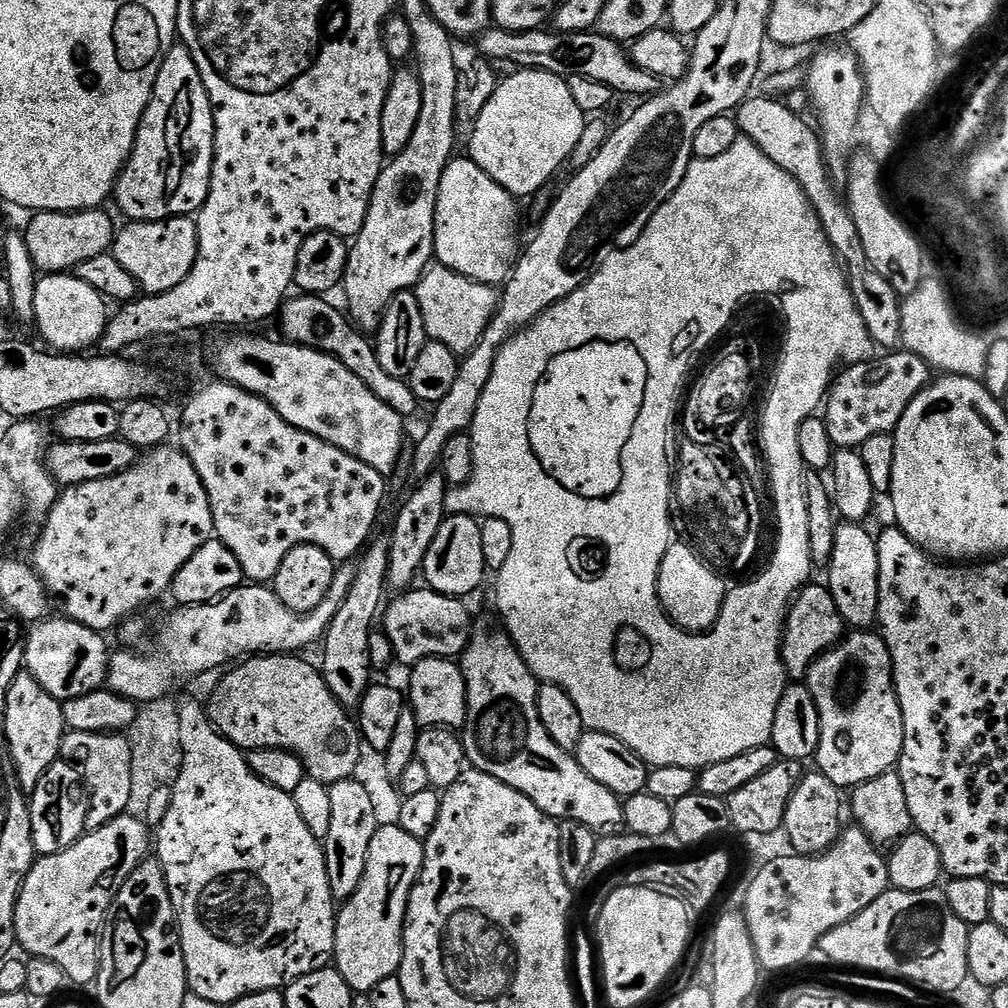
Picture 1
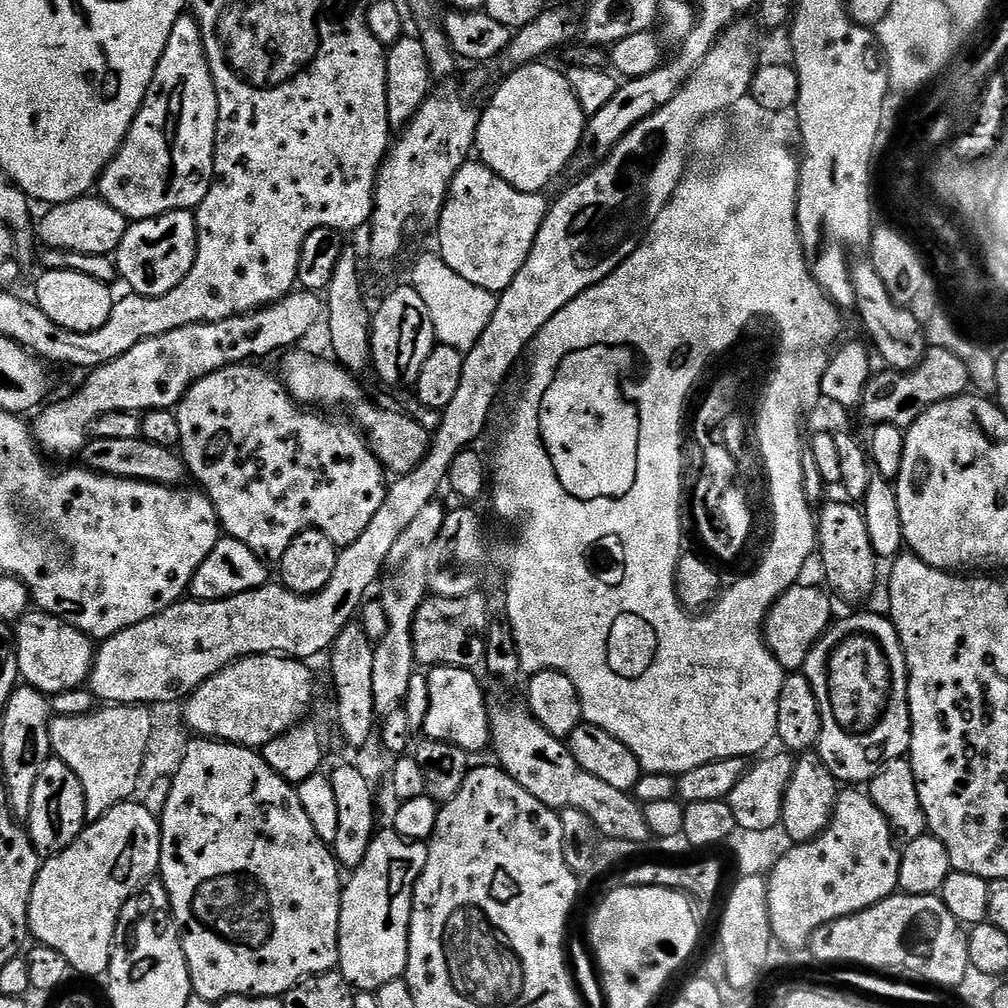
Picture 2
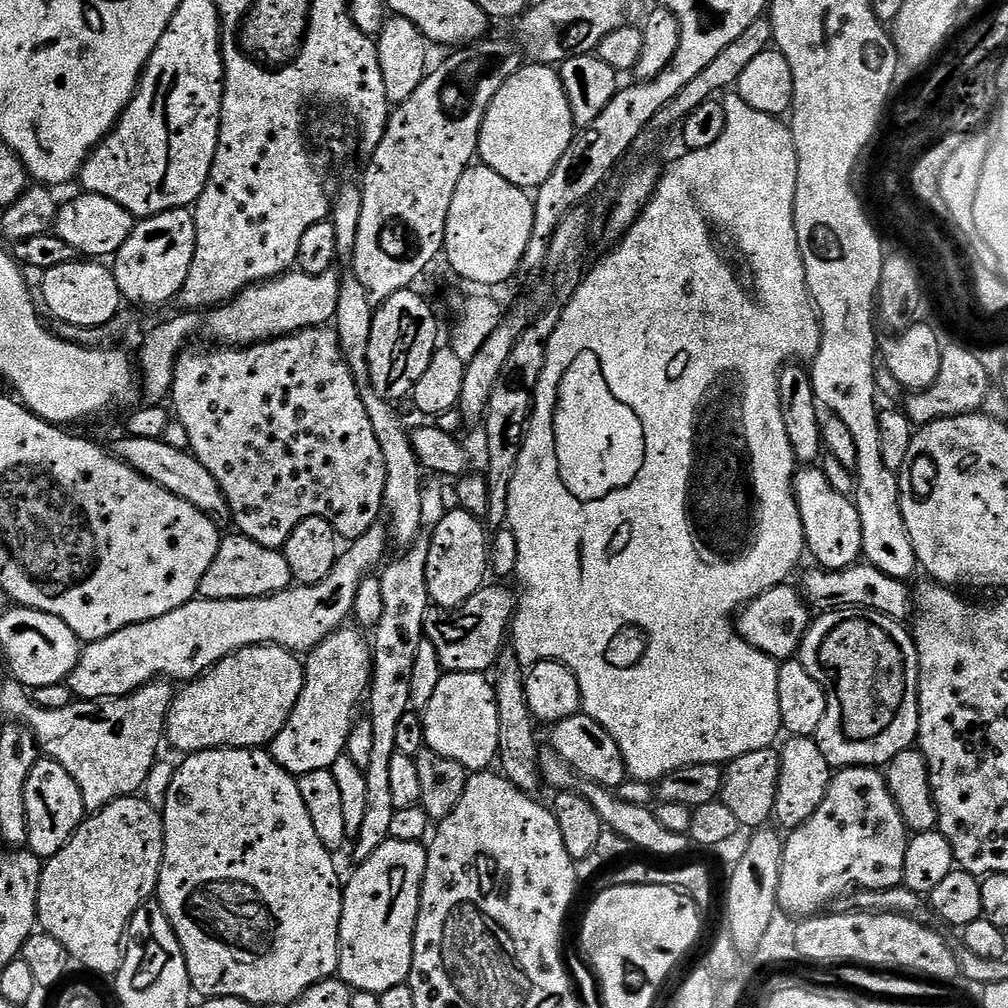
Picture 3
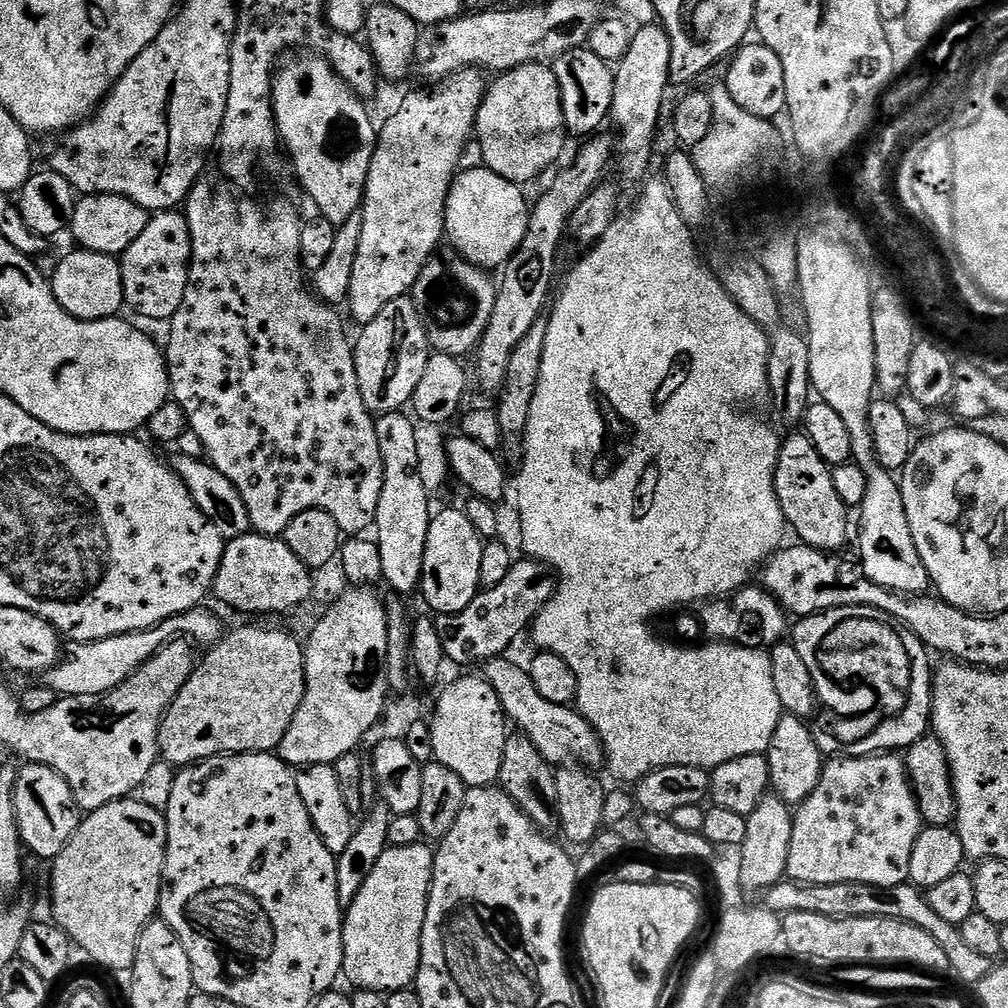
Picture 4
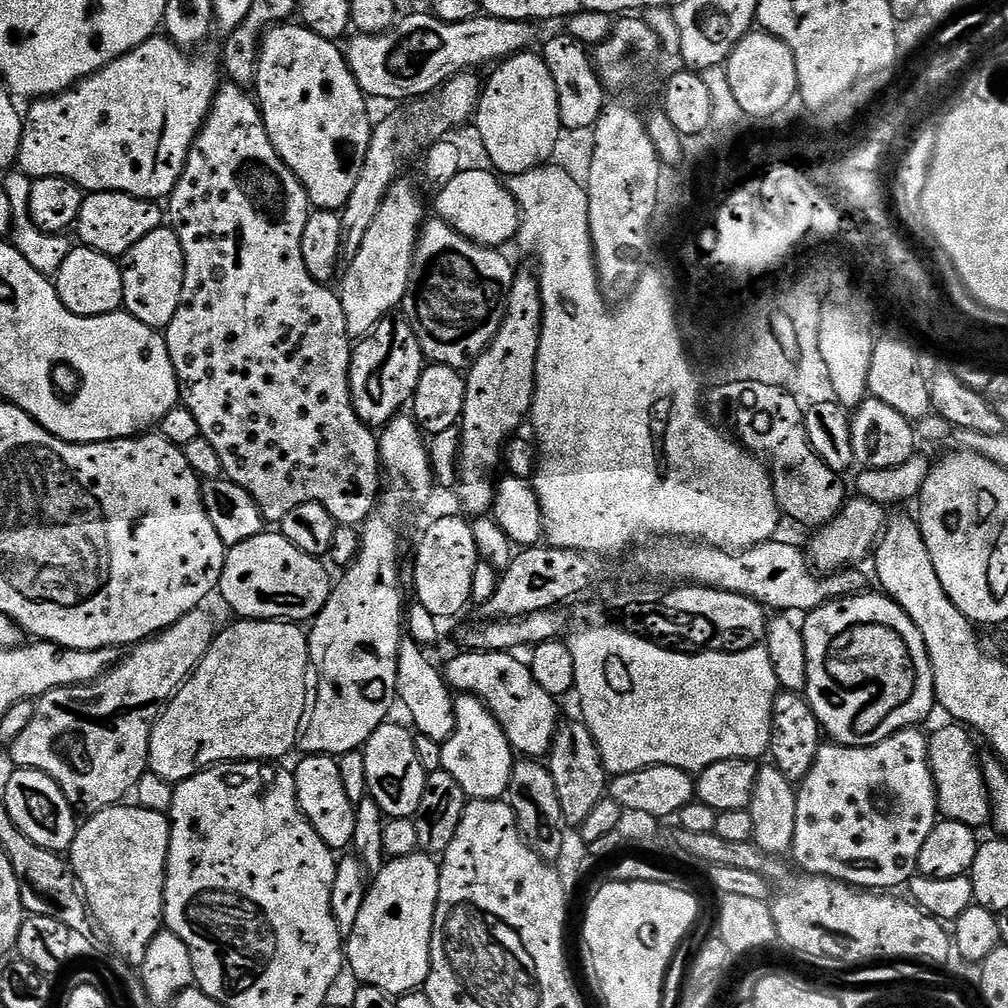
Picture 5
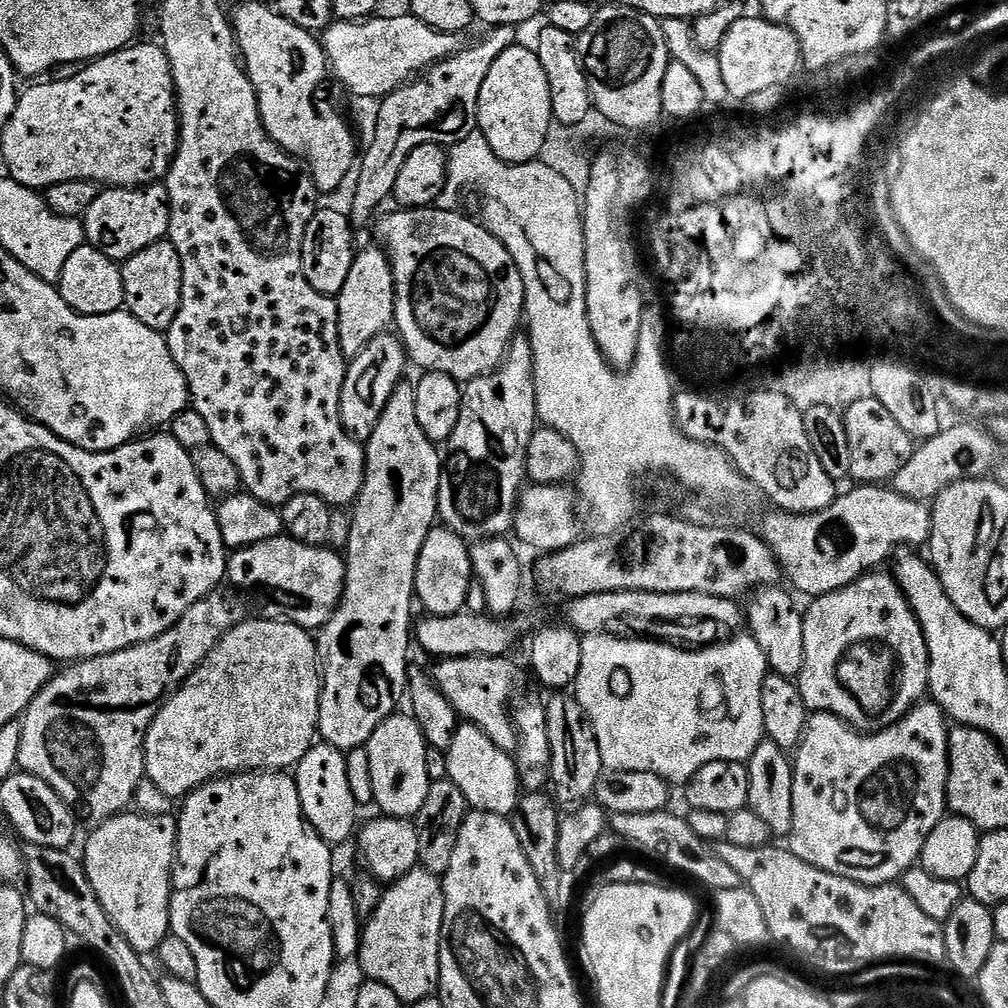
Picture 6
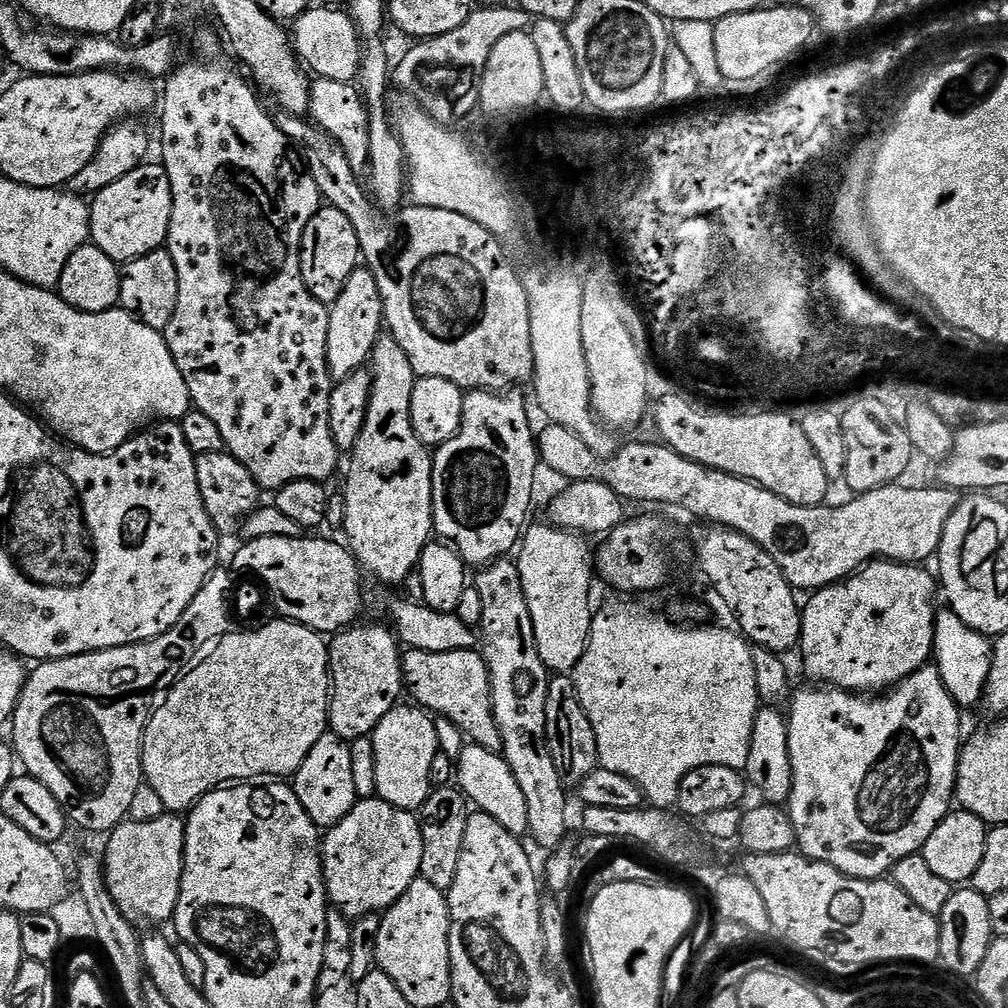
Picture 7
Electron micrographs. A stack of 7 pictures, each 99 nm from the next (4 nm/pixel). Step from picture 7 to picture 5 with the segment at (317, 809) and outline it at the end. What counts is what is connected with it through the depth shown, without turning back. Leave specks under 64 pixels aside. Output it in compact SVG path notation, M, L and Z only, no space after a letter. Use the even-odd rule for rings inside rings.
M311 754L303 757L297 768L294 768L296 778L296 797L304 816L318 830L318 838L326 842L333 850L348 848L354 838L355 816L357 805L346 798L346 786L342 782L342 770L339 759L335 756L314 756Z

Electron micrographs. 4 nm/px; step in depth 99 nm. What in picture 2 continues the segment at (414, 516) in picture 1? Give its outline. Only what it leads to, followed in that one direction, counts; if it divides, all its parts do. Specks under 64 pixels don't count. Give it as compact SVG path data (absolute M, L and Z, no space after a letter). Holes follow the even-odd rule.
M440 502L422 506L420 513L413 518L410 526L394 542L384 563L384 570L378 581L378 598L384 603L388 629L380 640L375 641L373 654L373 698L377 717L401 707L410 690L410 678L417 671L416 652L412 648L412 619L420 604L429 595L428 563L430 546L442 530L446 508Z

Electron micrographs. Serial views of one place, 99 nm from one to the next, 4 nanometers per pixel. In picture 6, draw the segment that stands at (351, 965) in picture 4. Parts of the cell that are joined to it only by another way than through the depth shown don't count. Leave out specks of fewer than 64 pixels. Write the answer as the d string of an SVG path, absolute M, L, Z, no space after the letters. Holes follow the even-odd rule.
M419 866L402 878L391 881L362 928L360 955L367 979L390 986L394 994L412 1005L427 996L437 995L440 987L440 939L444 917L444 886L441 877Z

